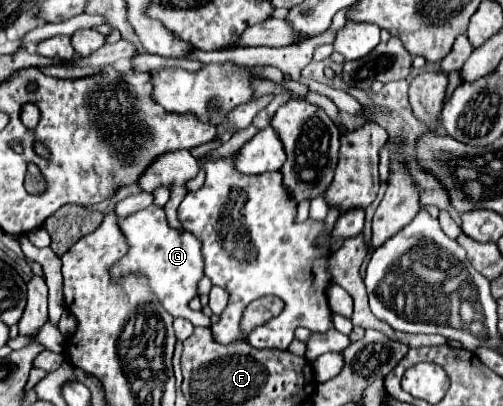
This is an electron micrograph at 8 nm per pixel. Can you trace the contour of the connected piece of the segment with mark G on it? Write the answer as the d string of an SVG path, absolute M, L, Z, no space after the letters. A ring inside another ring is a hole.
M149 206L127 218L121 218L119 228L127 240L129 250L109 268L111 282L119 284L127 276L145 278L151 292L171 316L187 318L189 322L193 322L193 326L211 326L207 316L193 312L187 306L189 300L197 296L197 282L203 278L201 240L195 234L189 234L189 230L171 228L165 218L165 210L159 206Z

